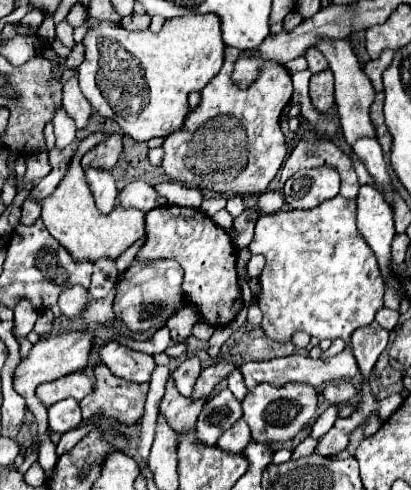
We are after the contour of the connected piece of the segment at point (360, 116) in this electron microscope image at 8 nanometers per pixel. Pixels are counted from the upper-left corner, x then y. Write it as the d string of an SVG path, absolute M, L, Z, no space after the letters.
M323 41L323 45L317 45L317 49L327 57L329 69L335 75L335 103L341 117L341 129L345 143L351 145L355 137L375 137L373 125L369 121L369 107L375 97L375 89L367 75L363 73L363 67L357 61L357 55L353 53L353 47L349 41Z

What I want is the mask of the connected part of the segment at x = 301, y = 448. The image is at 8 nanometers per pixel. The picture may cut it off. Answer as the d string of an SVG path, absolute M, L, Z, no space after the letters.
M305 439L303 443L297 445L297 449L293 451L293 459L299 459L303 455L313 455L315 453L315 447L317 447L317 439Z

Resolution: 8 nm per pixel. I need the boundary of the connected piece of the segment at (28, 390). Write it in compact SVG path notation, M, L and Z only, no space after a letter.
M77 331L77 333L65 333L65 335L57 335L57 337L47 337L47 339L39 339L31 353L17 365L15 373L13 373L13 389L25 397L27 409L33 411L35 421L39 425L39 465L43 467L43 471L51 471L51 467L57 463L57 455L55 455L55 443L49 439L47 431L47 409L43 407L43 403L35 397L35 389L37 385L45 383L45 381L55 381L63 375L81 371L87 365L89 359L89 351L91 351L91 333L87 331Z

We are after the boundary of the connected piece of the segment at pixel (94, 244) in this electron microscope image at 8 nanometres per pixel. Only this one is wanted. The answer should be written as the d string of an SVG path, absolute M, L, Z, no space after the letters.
M95 133L95 135L89 135L87 139L83 139L79 143L79 149L77 149L77 153L75 153L65 177L57 185L57 189L49 197L39 201L39 205L41 205L41 221L45 223L47 231L77 261L81 261L81 259L97 261L99 257L117 259L129 245L133 245L137 239L142 238L145 234L145 213L139 211L139 209L115 207L115 211L109 213L109 215L101 215L99 209L95 209L95 201L93 201L91 191L87 187L83 167L79 165L79 157L83 157L97 143L103 143L103 139L105 137L101 133Z

